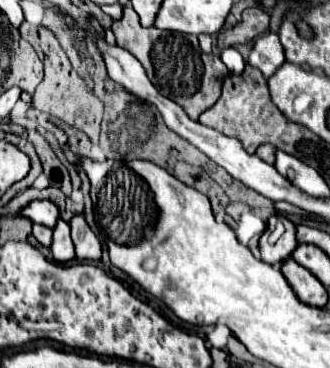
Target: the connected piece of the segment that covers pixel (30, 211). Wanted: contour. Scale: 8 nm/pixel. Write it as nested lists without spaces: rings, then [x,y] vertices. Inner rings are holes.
[[[32,200],[20,210],[20,216],[32,220],[34,224],[44,224],[48,228],[54,228],[56,220],[60,218],[60,212],[56,204],[50,200]]]

